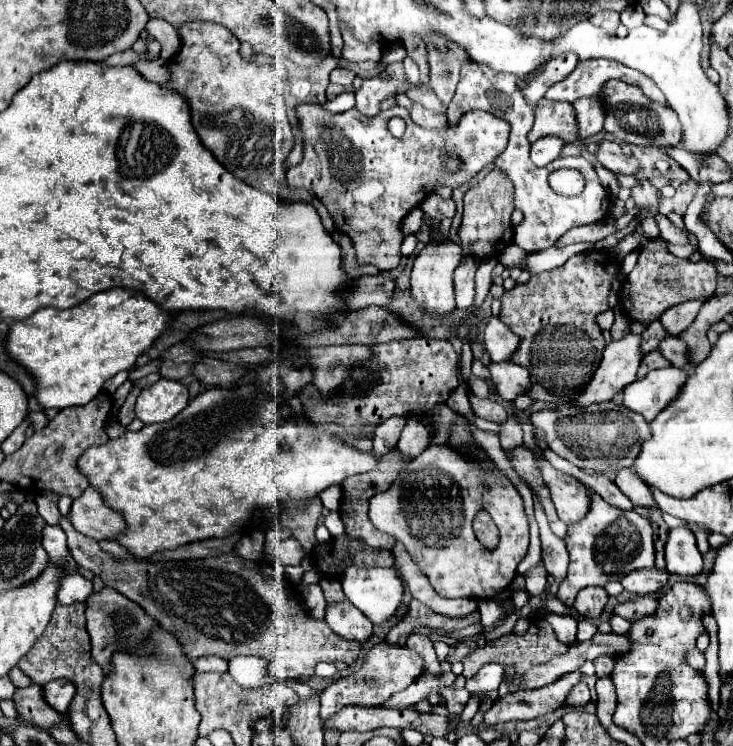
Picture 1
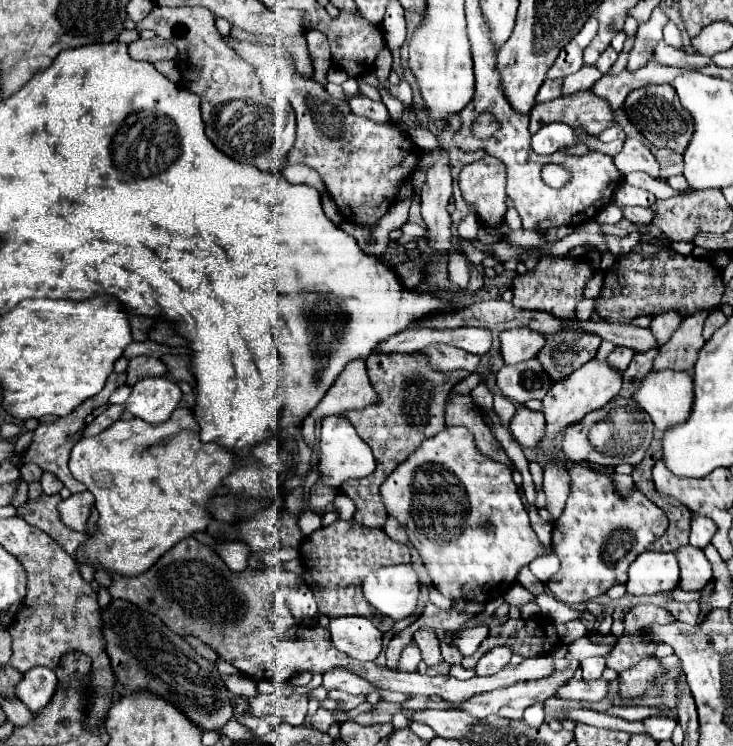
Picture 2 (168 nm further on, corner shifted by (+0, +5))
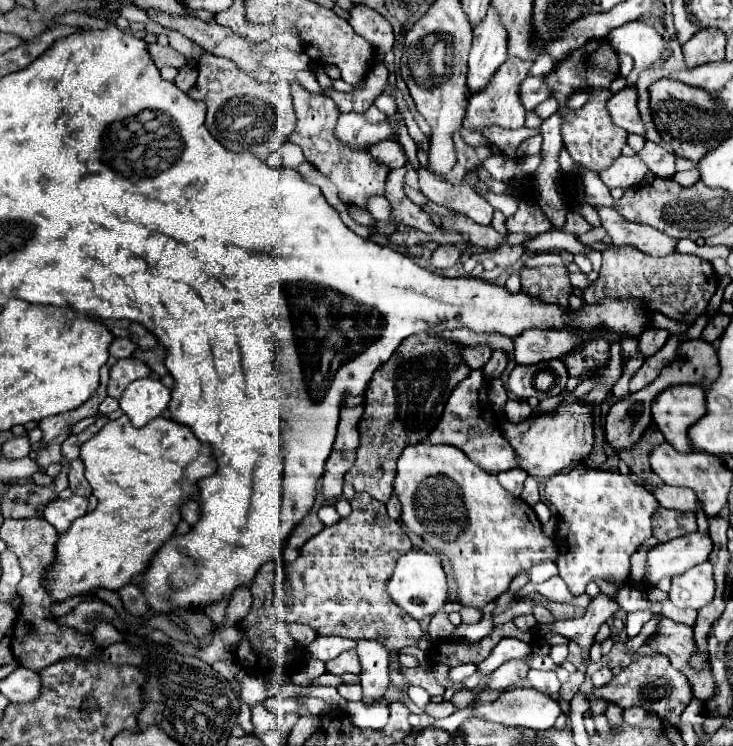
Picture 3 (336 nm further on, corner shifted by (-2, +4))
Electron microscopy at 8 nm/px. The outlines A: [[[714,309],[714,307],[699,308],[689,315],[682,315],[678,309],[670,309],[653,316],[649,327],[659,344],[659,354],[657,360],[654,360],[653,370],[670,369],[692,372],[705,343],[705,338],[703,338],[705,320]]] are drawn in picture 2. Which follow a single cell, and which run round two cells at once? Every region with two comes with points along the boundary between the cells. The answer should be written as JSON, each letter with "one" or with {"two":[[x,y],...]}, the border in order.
{"A":{"two":[[685,315],[666,342],[659,346]]}}

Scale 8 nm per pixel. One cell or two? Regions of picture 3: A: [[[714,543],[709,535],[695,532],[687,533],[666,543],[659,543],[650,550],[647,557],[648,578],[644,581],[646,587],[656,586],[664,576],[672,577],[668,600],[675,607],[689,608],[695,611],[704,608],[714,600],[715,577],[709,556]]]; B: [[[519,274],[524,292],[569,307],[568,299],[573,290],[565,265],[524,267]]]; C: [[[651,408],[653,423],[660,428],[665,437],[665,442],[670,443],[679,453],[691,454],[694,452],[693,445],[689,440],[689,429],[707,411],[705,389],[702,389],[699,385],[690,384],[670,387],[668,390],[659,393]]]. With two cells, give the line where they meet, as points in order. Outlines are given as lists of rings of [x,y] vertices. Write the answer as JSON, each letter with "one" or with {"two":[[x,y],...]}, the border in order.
{"A":{"two":[[708,560],[706,559],[699,564],[695,564],[672,577]]},"B":"one","C":"one"}

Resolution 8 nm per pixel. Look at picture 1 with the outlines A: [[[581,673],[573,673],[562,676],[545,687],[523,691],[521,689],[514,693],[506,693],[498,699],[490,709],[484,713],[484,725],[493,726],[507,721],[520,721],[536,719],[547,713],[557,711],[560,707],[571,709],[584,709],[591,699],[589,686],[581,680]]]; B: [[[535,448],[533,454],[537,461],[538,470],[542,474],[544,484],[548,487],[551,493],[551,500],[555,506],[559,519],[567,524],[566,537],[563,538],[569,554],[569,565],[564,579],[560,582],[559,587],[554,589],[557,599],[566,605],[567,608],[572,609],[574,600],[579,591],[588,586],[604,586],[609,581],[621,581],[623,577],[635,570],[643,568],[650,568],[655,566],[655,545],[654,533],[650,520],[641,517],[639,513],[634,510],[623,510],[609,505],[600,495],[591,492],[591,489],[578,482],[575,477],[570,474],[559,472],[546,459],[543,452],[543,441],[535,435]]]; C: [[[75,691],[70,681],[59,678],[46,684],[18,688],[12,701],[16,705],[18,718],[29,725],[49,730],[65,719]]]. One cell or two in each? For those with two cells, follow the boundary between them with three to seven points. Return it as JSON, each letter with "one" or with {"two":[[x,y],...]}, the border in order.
{"A":{"two":[[580,679],[568,693],[563,706]]},"B":{"two":[[591,492],[589,494],[589,507],[585,514],[579,520],[567,524]]},"C":{"two":[[41,685],[43,699],[64,716]]}}

